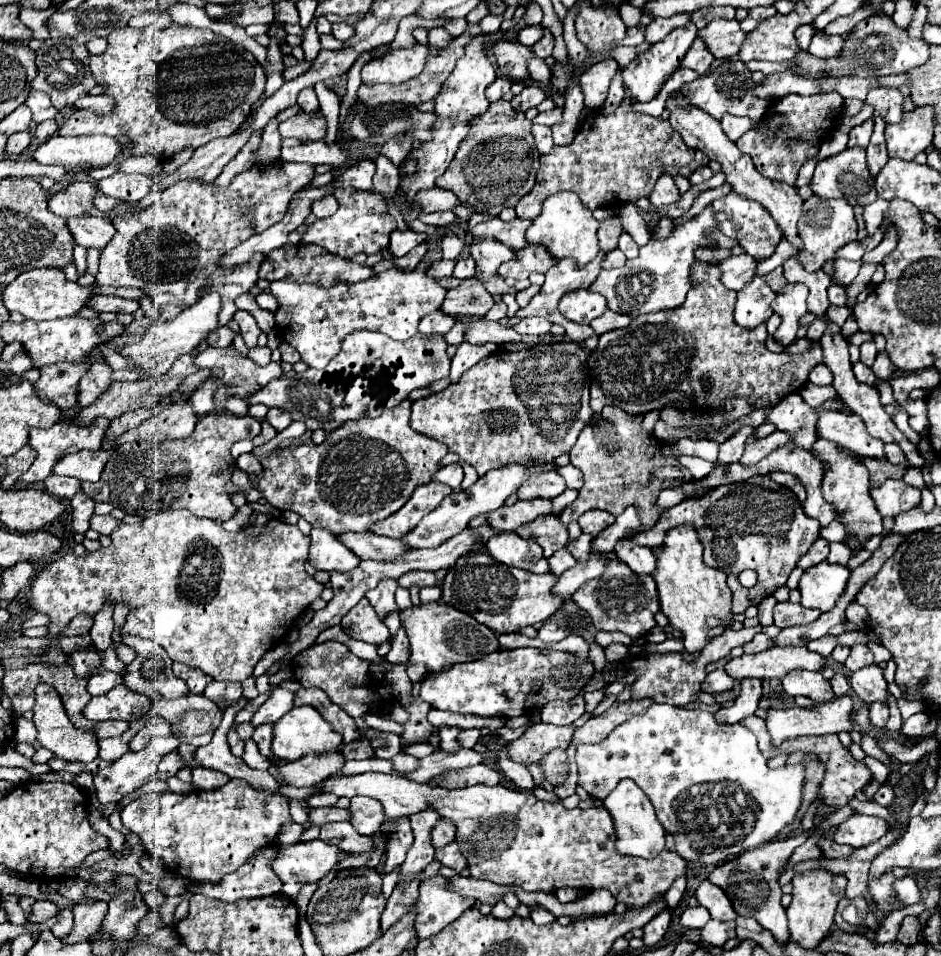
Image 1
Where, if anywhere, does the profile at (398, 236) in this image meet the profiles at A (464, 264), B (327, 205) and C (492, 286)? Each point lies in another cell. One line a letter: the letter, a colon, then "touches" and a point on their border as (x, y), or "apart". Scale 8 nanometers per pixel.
A: apart
B: apart
C: apart

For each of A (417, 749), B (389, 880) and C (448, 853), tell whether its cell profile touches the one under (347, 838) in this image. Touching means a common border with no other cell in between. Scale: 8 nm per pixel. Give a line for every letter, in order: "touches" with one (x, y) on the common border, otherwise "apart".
A: apart
B: apart
C: apart

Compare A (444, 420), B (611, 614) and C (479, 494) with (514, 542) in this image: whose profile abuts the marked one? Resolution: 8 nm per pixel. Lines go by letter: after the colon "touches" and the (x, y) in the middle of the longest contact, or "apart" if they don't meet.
A: apart
B: apart
C: apart

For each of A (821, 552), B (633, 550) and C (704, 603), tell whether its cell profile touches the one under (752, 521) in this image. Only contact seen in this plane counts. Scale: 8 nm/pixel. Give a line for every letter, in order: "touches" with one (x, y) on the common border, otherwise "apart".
A: touches (806, 551)
B: touches (641, 544)
C: touches (703, 557)

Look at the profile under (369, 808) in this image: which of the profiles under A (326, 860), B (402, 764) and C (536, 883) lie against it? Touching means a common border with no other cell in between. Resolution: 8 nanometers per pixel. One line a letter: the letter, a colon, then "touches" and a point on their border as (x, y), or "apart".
A: apart
B: apart
C: touches (376, 800)

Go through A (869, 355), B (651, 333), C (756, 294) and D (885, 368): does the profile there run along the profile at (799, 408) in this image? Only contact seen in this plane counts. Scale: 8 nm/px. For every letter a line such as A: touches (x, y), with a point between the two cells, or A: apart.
A: apart
B: touches (783, 398)
C: apart
D: apart

